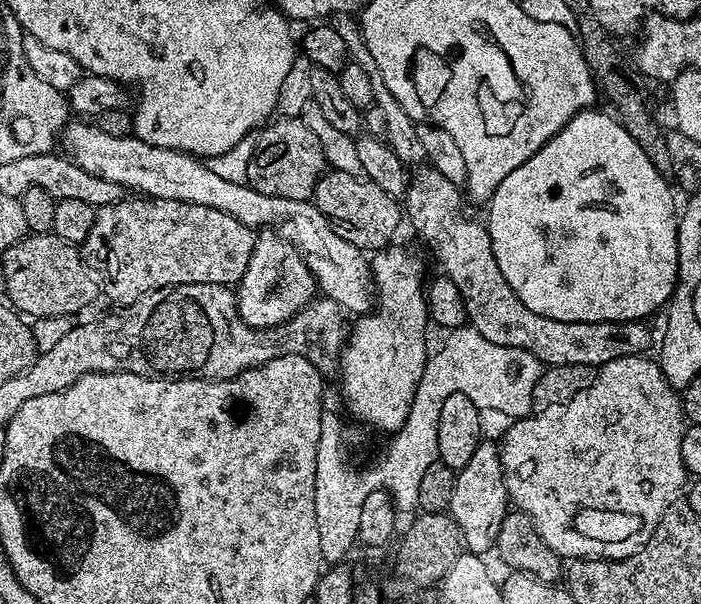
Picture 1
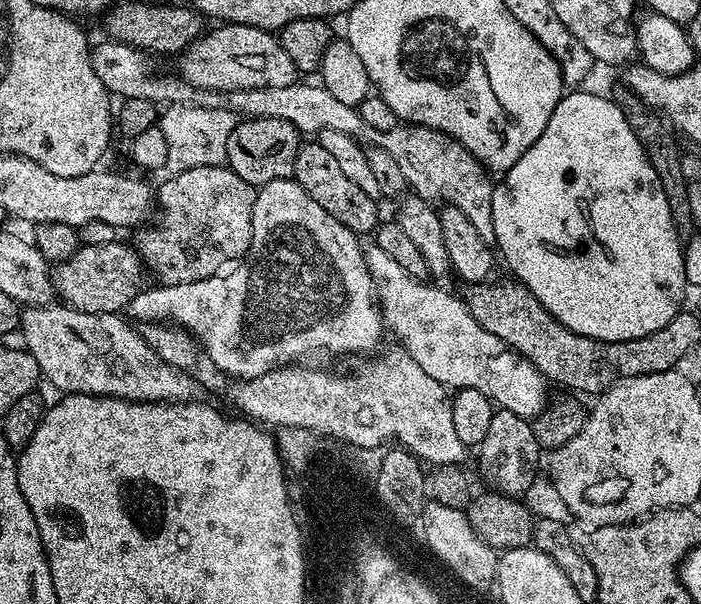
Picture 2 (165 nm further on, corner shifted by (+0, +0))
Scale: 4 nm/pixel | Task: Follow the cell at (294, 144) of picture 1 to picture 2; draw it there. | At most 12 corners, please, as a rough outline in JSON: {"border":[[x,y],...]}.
{"border":[[244,118],[226,164],[253,186],[292,176],[302,133],[282,118]]}

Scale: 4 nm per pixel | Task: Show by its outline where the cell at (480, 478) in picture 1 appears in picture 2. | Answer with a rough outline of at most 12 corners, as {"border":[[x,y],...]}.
{"border":[[493,411],[478,446],[491,487],[519,497],[542,449],[527,417]]}

